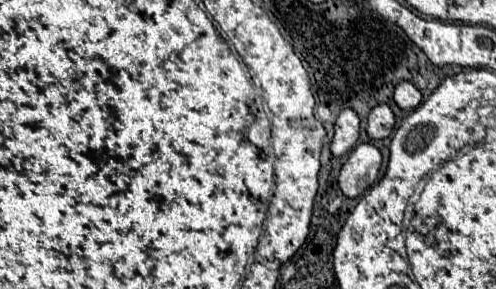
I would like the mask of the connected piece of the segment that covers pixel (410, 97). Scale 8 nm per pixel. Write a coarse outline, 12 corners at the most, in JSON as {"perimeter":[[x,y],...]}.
{"perimeter":[[411,82],[395,86],[395,102],[403,110],[421,104],[421,92]]}

